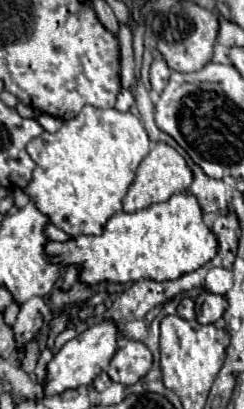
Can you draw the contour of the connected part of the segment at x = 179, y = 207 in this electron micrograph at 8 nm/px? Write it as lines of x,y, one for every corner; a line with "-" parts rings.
190,193
172,195
168,201
150,205
136,213
120,211
108,219
102,235
98,235
98,237
96,235
78,235
64,243
46,241
46,247
44,247
50,263
60,265
62,269
66,269
68,265
78,265
80,267
78,279
88,285
98,285
98,283
106,283
106,281
108,283
128,283
128,281
138,281
138,279
154,279
154,281
178,279
178,275
192,273
198,267
206,265
216,255
216,249
218,249
218,243
214,243
214,233
204,225
202,209
200,209
196,197
192,197

